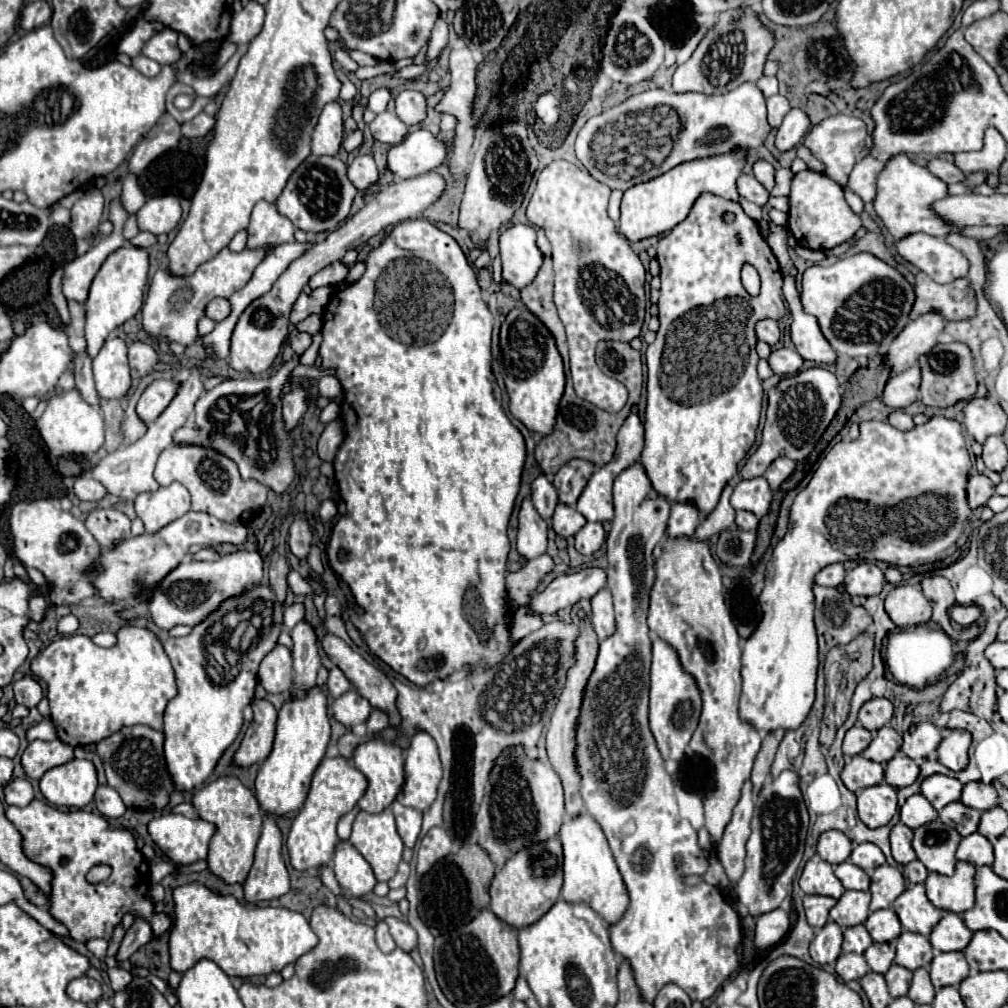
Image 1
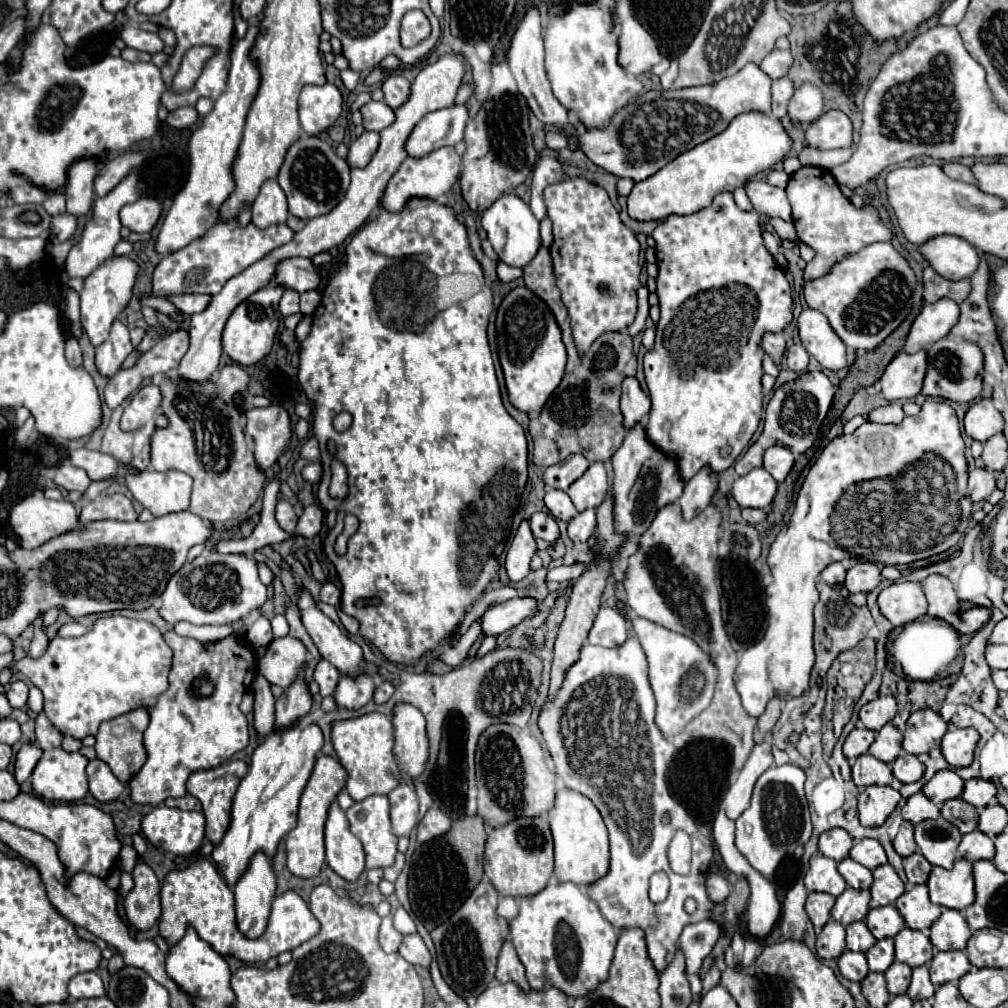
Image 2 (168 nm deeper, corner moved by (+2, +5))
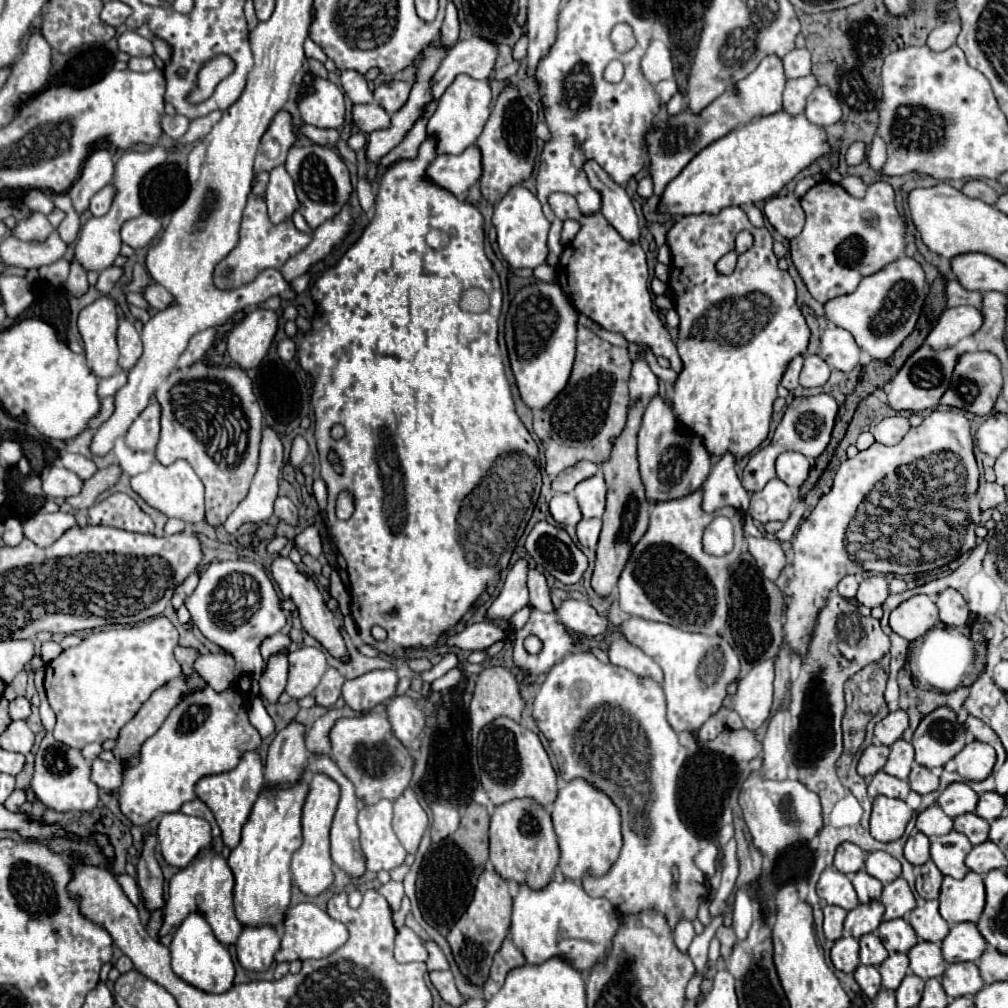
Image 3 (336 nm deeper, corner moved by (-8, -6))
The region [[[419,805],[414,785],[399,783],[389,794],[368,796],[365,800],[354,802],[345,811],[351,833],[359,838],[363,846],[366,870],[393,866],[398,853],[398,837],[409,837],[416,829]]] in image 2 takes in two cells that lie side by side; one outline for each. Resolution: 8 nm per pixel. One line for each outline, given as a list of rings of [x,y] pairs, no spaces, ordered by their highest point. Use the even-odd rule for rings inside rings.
[[[401,784],[386,795],[390,803],[390,822],[395,836],[409,837],[416,829],[419,802],[414,785]]]
[[[386,795],[368,796],[365,800],[354,802],[345,811],[351,833],[359,838],[365,852],[366,870],[389,868],[393,866],[398,853],[398,836],[392,831],[390,822],[390,803]]]

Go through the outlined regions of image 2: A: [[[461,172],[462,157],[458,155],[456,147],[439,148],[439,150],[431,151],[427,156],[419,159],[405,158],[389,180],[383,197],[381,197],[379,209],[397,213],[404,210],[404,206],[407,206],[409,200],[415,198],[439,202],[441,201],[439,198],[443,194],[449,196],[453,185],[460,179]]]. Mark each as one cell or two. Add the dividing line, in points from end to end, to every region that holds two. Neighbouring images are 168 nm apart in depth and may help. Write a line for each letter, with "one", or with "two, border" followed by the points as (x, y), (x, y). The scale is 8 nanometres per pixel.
A: one

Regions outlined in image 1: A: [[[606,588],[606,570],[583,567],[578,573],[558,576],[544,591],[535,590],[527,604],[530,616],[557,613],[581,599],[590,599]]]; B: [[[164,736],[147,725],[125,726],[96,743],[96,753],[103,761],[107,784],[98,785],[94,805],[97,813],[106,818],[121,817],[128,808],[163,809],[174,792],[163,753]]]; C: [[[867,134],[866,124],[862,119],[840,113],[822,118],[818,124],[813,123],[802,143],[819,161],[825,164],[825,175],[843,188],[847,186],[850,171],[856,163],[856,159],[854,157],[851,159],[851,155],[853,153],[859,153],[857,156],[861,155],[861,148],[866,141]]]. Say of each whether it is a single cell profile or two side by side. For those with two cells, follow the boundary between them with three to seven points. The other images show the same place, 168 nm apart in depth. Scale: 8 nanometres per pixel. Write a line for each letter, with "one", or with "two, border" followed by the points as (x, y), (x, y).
A: one
B: two, border (107, 784), (116, 791), (120, 799), (128, 807)
C: one

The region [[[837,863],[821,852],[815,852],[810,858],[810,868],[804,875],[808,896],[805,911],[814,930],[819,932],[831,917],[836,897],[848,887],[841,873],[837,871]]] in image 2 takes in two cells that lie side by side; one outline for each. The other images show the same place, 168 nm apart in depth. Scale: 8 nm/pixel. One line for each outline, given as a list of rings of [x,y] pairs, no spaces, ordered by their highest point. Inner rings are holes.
[[[815,852],[810,858],[810,868],[804,875],[805,888],[808,893],[823,892],[840,896],[848,887],[841,873],[837,871],[837,863],[821,852]]]
[[[811,892],[808,893],[806,900],[805,911],[813,923],[814,930],[819,932],[828,920],[832,919],[831,909],[836,902],[836,897],[823,892]]]

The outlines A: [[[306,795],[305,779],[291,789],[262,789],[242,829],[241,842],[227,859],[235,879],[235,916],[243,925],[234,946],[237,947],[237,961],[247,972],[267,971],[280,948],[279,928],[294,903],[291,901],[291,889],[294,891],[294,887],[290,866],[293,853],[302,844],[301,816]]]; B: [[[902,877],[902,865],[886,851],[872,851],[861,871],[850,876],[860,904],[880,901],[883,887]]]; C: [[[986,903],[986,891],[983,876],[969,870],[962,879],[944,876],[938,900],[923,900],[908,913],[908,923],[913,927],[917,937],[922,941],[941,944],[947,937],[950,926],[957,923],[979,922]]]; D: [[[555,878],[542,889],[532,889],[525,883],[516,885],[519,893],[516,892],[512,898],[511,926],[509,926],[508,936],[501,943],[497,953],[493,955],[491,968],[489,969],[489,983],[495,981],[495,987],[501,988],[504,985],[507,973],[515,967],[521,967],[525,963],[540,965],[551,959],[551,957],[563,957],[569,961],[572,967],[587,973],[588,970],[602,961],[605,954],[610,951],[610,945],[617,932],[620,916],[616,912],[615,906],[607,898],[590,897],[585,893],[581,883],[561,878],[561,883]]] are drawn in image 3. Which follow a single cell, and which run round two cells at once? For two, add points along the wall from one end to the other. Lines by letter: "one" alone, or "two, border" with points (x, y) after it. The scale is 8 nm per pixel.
A: two, border (243, 928), (245, 926), (268, 925), (275, 926), (278, 929)
B: two, border (863, 868), (874, 876), (883, 886)
C: two, border (938, 900), (937, 908), (940, 916), (949, 926)
D: two, border (509, 935), (519, 949), (526, 962)

